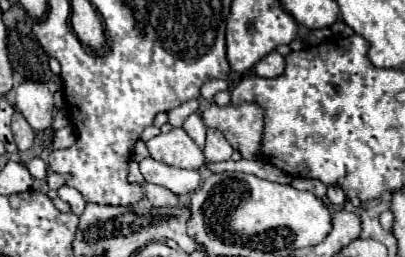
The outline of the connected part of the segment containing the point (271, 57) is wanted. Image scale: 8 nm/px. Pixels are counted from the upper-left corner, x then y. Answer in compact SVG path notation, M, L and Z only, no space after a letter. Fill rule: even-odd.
M276 51L262 57L254 67L254 73L258 77L278 77L282 75L282 71L284 71L284 57L278 55Z

